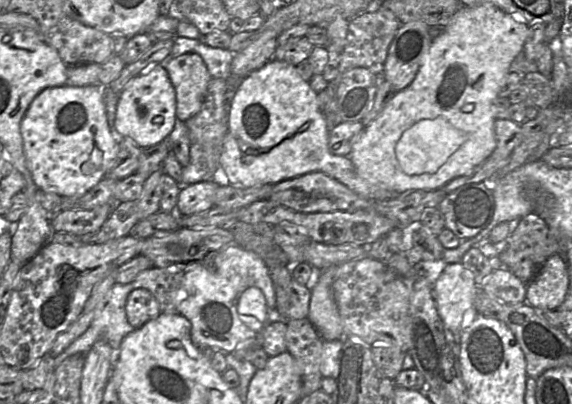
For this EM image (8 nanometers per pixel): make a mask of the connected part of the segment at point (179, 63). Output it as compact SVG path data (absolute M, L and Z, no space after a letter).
M196 53L165 58L160 65L167 71L175 89L176 117L186 122L201 110L212 76Z

